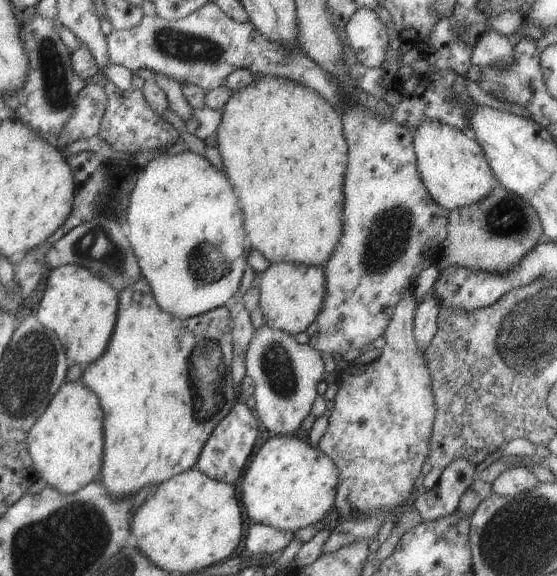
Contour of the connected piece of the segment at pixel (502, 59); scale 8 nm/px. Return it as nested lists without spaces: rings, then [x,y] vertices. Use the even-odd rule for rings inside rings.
[[[485,31],[473,45],[470,62],[484,67],[495,63],[510,63],[514,59],[514,47],[507,35],[495,31]]]

